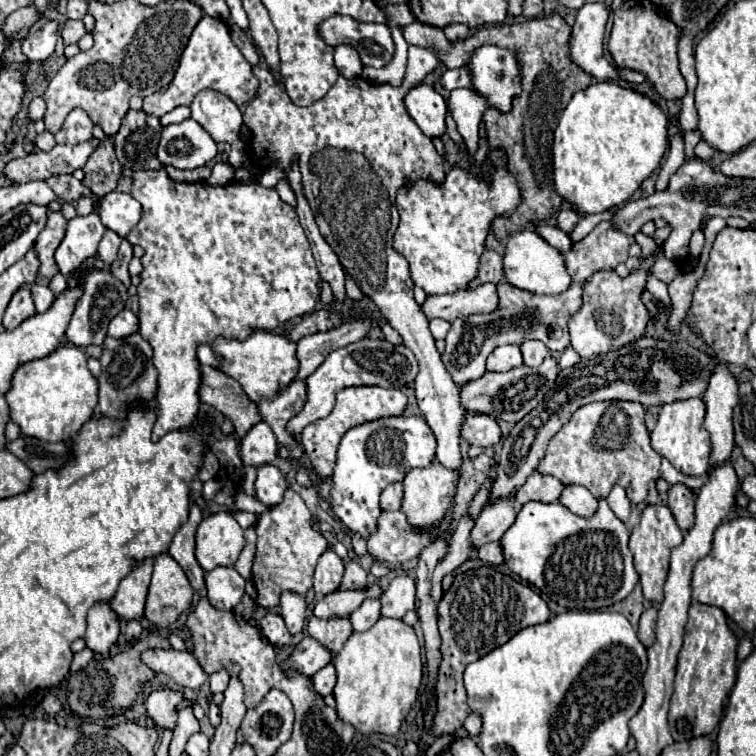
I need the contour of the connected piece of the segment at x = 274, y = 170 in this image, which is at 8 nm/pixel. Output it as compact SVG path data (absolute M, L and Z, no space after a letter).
M271 166L262 171L258 178L258 182L267 188L275 188L282 178L284 178L284 172L277 168L277 166Z

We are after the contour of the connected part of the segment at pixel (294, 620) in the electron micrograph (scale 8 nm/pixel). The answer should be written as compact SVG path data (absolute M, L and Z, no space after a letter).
M283 592L281 594L281 616L291 634L299 634L305 626L307 618L307 600L297 592Z

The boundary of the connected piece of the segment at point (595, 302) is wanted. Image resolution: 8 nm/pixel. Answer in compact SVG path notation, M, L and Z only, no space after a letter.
M639 232L639 234L635 234L635 242L643 250L639 260L645 260L651 254L655 254L655 262L649 270L639 268L637 272L631 272L625 278L617 276L615 272L595 272L583 288L583 306L569 320L571 346L575 348L575 352L581 354L581 358L595 358L599 354L605 354L609 350L617 350L617 348L641 338L645 332L645 326L649 322L647 308L641 302L641 292L645 290L647 278L655 276L657 280L663 280L665 284L669 284L679 274L677 262L663 256L663 248L653 238Z

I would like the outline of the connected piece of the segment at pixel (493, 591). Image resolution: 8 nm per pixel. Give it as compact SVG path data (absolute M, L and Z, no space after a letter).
M481 566L455 574L453 586L443 594L439 602L439 634L441 634L441 652L443 662L439 668L437 682L437 714L435 714L435 732L455 734L463 726L463 720L469 716L467 692L463 686L463 670L467 664L483 658L497 646L509 642L519 630L541 624L551 618L551 610L545 600L535 594L527 584L519 582L515 576L503 574L495 566Z

